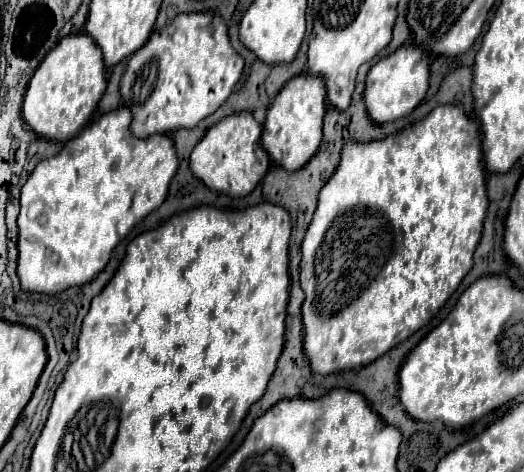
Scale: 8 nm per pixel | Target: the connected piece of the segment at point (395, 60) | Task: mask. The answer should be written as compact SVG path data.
M400 46L394 54L378 60L366 78L366 90L364 90L364 102L366 102L366 112L376 124L384 122L396 122L404 116L408 116L426 96L428 90L428 56L412 46Z

